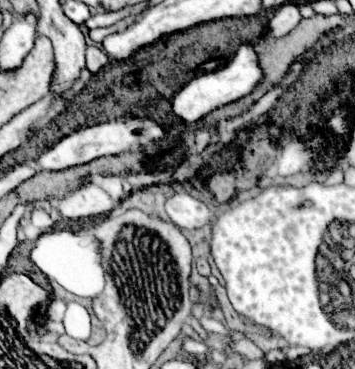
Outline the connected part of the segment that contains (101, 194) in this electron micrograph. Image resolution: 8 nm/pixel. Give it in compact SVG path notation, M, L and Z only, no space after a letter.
M96 183L82 185L58 201L58 211L64 219L84 219L106 215L114 209L112 199Z

